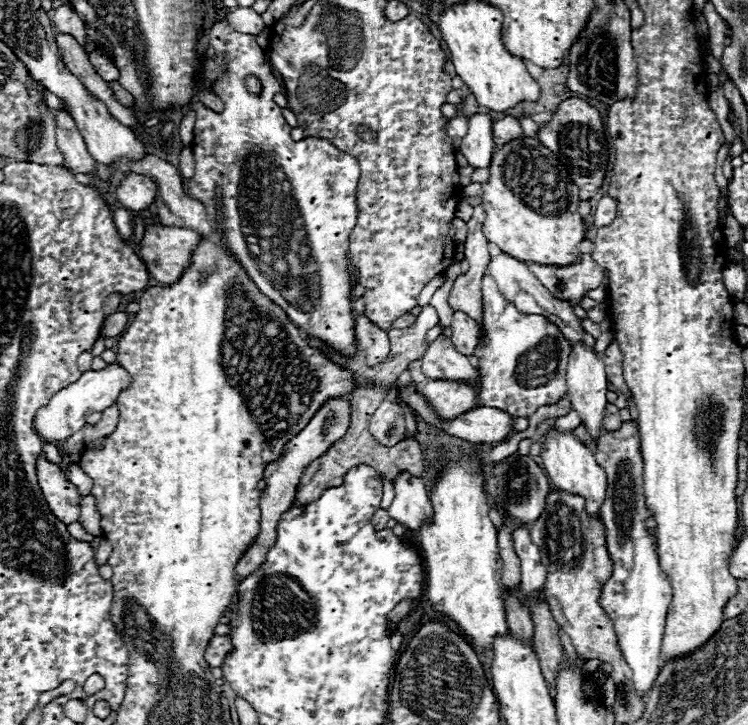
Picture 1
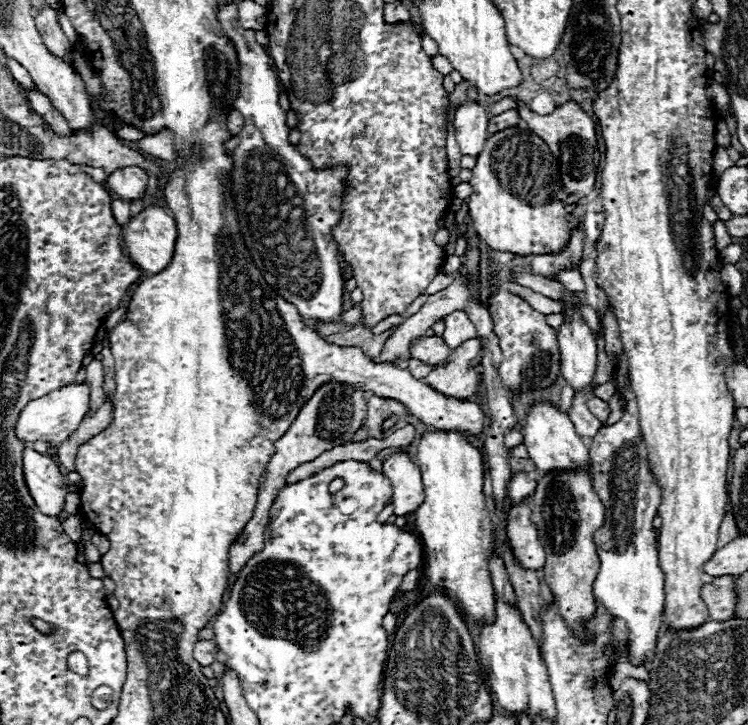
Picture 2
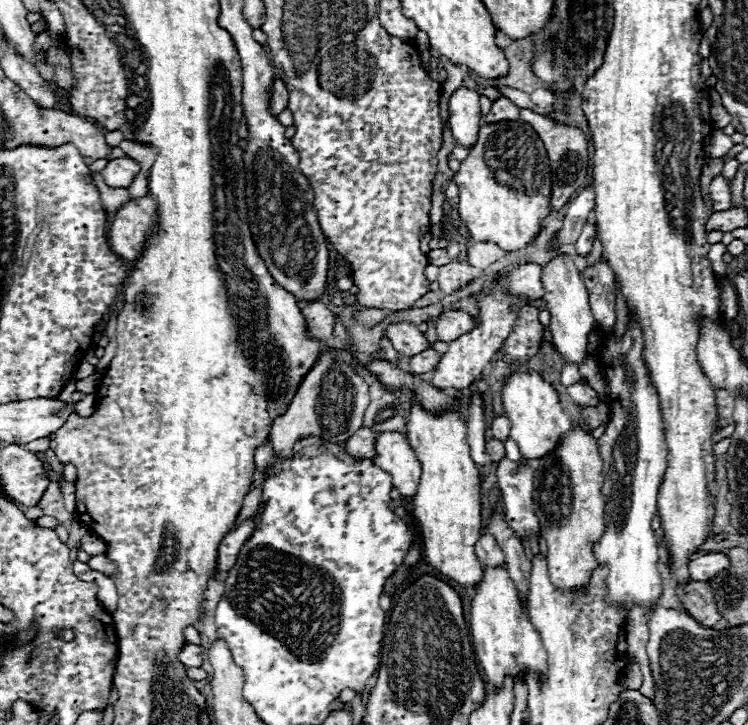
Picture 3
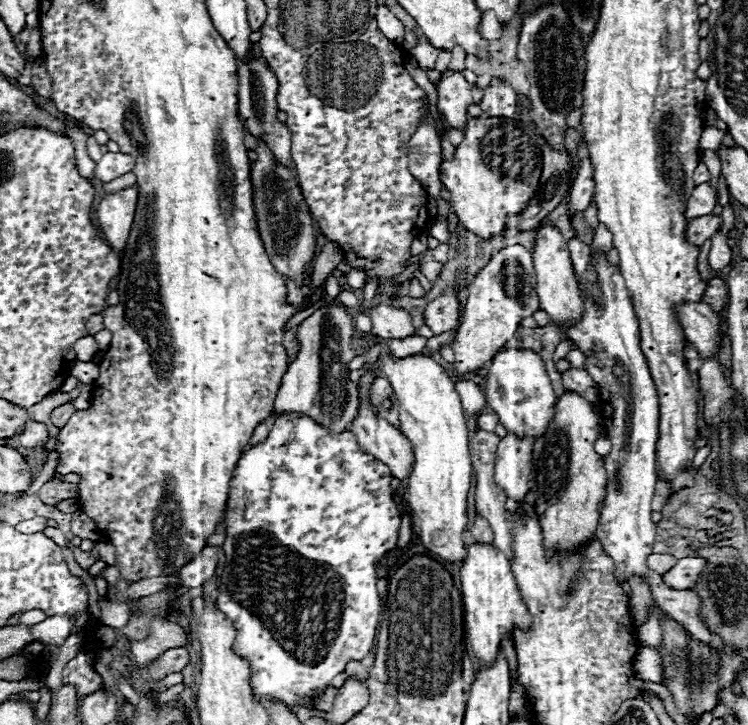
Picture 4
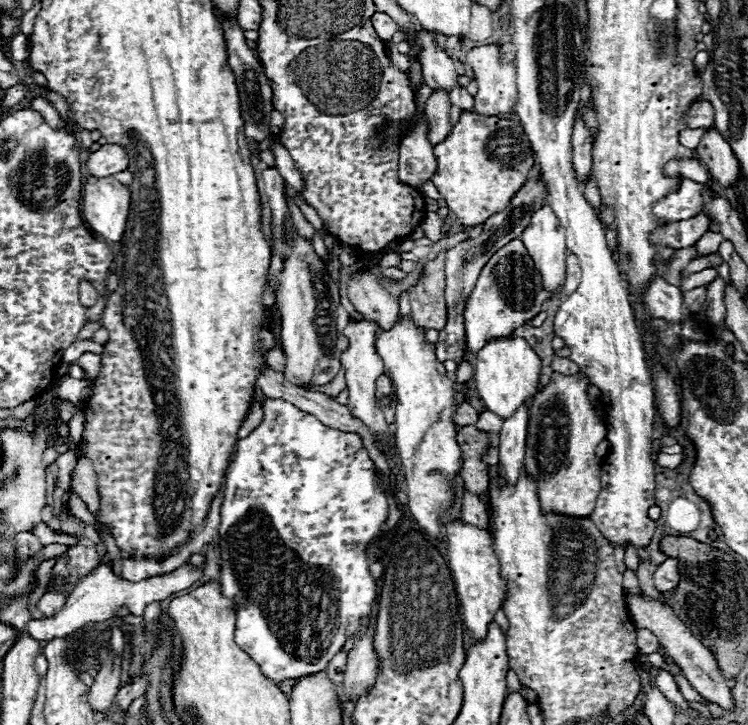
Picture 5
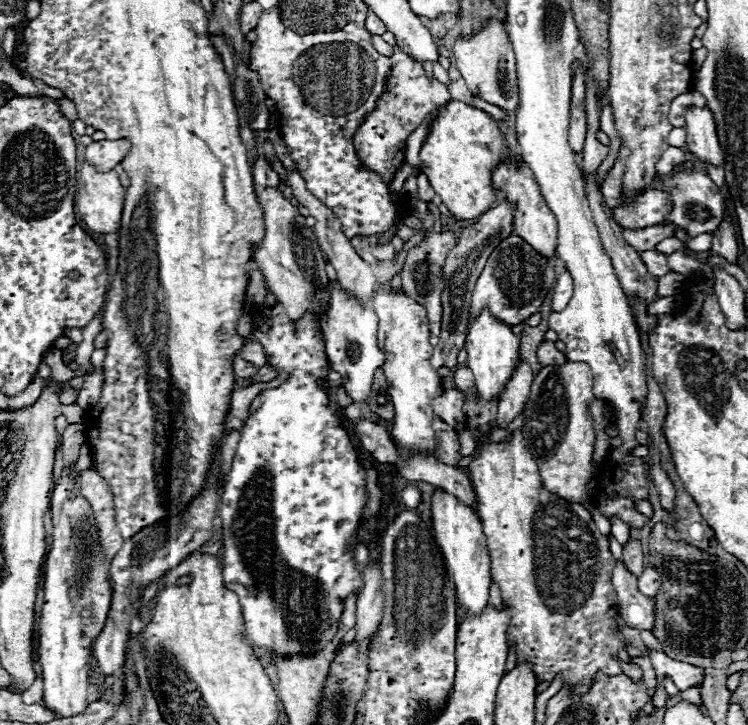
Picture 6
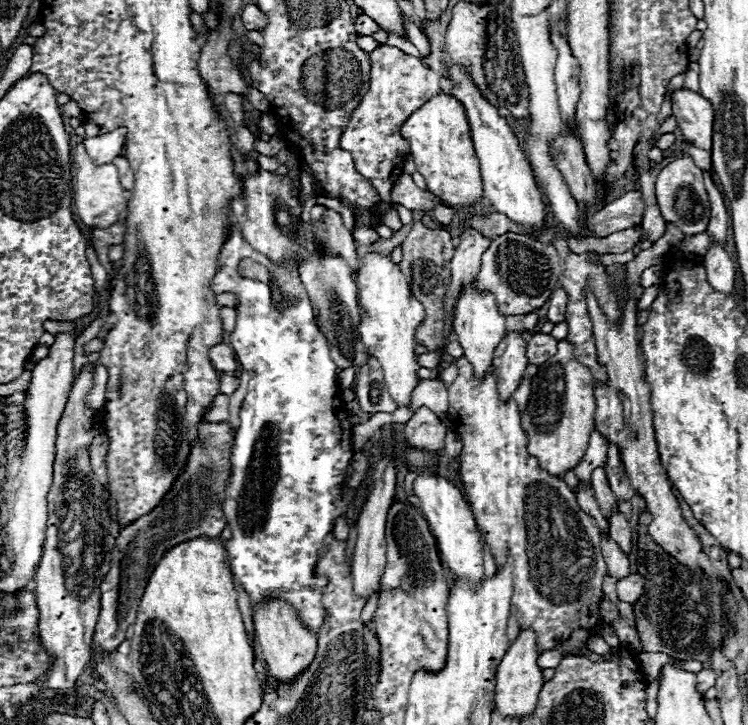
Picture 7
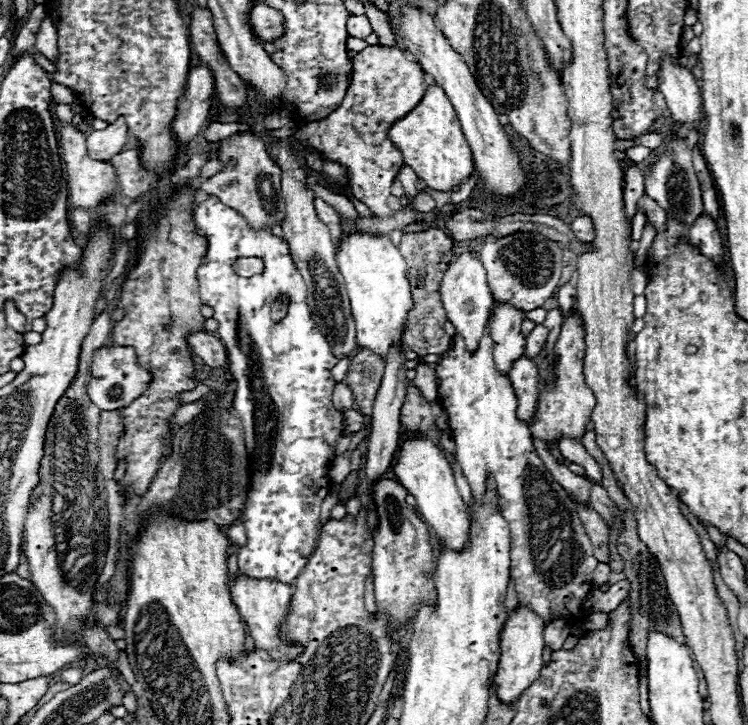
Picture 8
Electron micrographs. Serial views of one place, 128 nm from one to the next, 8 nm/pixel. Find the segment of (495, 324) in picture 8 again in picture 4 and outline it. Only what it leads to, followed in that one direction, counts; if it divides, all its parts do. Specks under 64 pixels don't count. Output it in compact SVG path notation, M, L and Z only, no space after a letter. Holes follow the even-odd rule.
M508 434L498 444L496 464L494 464L494 482L504 490L504 494L522 504L524 496L530 492L528 476L532 466L532 440L516 438Z

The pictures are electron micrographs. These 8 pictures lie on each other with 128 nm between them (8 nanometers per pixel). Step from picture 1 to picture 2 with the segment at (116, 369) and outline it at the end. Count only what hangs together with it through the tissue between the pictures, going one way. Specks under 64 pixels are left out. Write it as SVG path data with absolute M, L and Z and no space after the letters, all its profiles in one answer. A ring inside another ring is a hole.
M84 380L80 384L68 384L56 392L50 392L48 396L28 402L18 418L16 434L20 440L28 440L28 442L44 440L44 442L52 442L54 446L58 446L70 434L76 432L76 428L80 426L82 418L88 412L88 406L90 406L90 382Z

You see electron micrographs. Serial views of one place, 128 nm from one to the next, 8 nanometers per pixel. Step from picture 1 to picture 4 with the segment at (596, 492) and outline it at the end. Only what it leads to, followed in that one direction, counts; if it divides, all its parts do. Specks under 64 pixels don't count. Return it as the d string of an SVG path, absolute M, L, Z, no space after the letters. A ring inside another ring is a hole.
M508 348L504 352L498 352L492 358L492 364L488 366L484 394L486 394L488 406L496 412L502 426L508 432L516 434L518 438L530 436L532 440L536 440L544 436L544 432L548 430L548 424L552 422L556 394L550 386L550 378L544 370L542 358L530 350Z

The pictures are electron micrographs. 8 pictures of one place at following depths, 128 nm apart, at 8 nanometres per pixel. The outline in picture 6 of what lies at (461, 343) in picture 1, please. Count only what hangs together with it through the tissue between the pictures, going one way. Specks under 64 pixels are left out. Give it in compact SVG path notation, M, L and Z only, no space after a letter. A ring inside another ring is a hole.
M416 202L414 206L414 216L419 220L422 220L424 228L430 228L430 232L426 234L426 240L418 246L418 248L412 248L406 256L406 262L404 262L404 268L402 268L402 288L408 296L412 296L412 300L416 300L420 306L426 308L428 312L428 320L430 320L430 328L432 328L432 336L438 336L440 334L440 326L442 326L442 302L440 302L440 292L444 288L444 274L442 274L442 268L444 268L444 260L448 256L448 252L454 248L456 244L456 238L452 232L434 232L432 226L434 226L433 216L428 209L426 202Z

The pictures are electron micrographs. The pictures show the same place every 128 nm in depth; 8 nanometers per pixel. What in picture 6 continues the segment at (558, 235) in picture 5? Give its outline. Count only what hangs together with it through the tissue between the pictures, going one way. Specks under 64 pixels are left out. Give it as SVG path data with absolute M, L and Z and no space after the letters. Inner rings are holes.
M500 164L492 172L492 186L500 190L504 200L518 204L518 210L514 212L514 232L522 240L526 240L536 252L540 252L540 256L550 260L556 254L556 246L558 246L558 222L552 210L548 208L546 200L542 198L538 184L534 182L534 176L528 170L528 166L514 168L514 164Z

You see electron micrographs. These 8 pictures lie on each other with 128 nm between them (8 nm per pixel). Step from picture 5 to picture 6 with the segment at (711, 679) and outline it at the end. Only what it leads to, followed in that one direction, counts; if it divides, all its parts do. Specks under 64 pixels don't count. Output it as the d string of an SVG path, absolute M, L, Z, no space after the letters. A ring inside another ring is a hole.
M616 564L612 572L612 586L618 594L618 612L628 628L654 628L654 598L644 596L636 586L636 576L624 564Z

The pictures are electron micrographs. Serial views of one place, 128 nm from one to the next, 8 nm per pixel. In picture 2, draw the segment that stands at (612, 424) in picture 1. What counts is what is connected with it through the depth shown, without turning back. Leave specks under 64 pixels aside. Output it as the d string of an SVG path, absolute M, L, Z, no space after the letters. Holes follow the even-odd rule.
M590 398L588 402L588 408L590 408L590 412L600 420L600 422L606 422L608 420L608 416L610 416L610 406L608 406L608 402L604 402L604 400L600 400L600 398Z

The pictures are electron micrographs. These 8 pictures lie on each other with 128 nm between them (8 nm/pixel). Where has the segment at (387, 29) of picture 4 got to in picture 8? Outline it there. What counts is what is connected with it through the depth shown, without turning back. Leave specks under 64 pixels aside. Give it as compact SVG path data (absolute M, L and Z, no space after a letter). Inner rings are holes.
M366 14L362 16L350 16L348 20L348 34L354 36L354 38L366 38L372 34L372 26L370 26L370 20Z

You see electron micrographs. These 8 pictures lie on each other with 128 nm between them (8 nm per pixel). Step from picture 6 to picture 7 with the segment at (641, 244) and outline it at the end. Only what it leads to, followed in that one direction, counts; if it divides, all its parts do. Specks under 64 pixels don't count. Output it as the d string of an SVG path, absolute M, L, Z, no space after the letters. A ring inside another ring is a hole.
M628 228L628 230L614 232L608 238L594 238L594 236L588 236L584 240L570 238L568 246L576 254L592 252L592 250L598 254L622 254L622 252L634 248L638 242L642 242L642 236L646 236L646 232L642 228Z

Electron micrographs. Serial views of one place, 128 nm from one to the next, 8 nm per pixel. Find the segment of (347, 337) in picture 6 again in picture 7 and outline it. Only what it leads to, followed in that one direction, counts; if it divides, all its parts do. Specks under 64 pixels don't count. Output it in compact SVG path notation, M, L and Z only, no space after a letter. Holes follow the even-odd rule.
M328 252L324 256L314 254L300 266L300 280L306 286L306 292L310 296L314 318L328 340L332 362L342 370L346 368L358 370L360 366L368 364L370 354L366 352L358 332L364 310L360 310L360 304L358 304L358 288L356 288L350 266L342 258L332 258Z

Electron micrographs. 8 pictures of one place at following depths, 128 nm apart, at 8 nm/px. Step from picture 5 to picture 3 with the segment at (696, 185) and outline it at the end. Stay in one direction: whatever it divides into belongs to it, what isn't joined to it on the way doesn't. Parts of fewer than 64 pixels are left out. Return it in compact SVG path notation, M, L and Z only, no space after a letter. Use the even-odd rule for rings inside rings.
M718 174L710 184L710 198L714 202L714 210L730 210L732 208L732 194L730 194L730 182Z

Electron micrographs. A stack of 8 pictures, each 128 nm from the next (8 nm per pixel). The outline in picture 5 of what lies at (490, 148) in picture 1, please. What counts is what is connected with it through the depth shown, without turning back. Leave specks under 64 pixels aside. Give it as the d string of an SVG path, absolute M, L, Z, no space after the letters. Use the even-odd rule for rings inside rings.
M418 32L418 42L422 46L422 74L426 78L426 84L434 90L442 88L446 94L458 86L458 72L454 66L454 60L442 52L428 32Z

